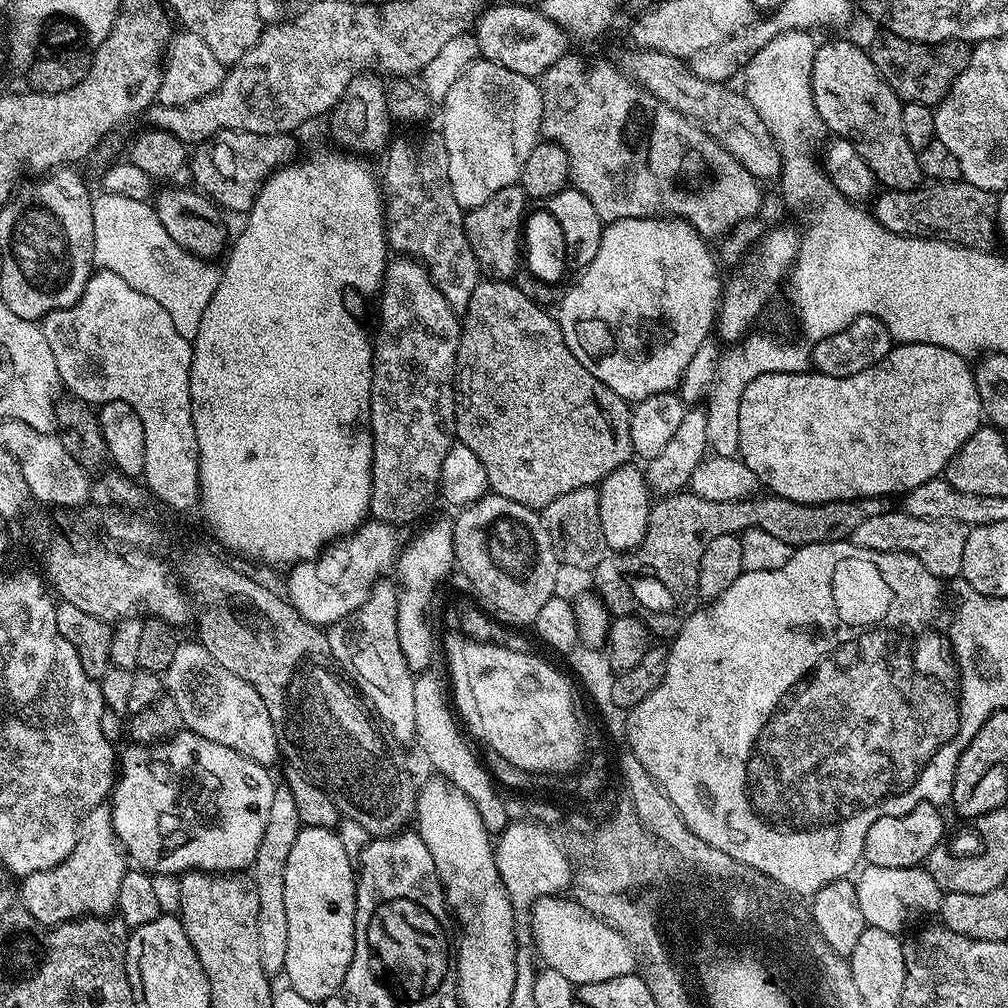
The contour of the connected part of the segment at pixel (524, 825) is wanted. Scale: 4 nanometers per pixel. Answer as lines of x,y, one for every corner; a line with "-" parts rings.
531,820
509,823
495,841
496,865
504,888
510,894
510,902
517,910
531,909
536,900
543,896
563,893
571,885
573,870
568,863
564,848
543,824

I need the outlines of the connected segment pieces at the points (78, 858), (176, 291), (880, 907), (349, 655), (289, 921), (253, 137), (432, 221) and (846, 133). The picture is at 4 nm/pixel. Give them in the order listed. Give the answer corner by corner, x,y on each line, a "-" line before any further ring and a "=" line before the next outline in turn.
102,803
97,808
91,808
82,818
74,850
70,850
66,859
58,862
58,866
50,870
38,870
19,881
20,901
24,903
29,914
45,926
65,924
67,920
79,920
81,916
108,918
117,911
118,889
122,886
122,878
129,870
130,864
126,859
124,848
120,845
120,839
114,834
111,807
107,803
=
107,191
101,195
97,195
92,202
92,258
95,267
118,274
122,282
134,286
134,290
146,294
146,298
154,298
154,302
158,302
158,306
170,314
174,330
178,330
178,334
190,342
195,340
202,314
206,306
210,306
214,290
218,290
221,269
212,265
215,263
194,256
178,246
178,242
166,234
162,222
158,222
158,214
151,203
=
865,865
857,873
854,883
865,923
871,928
896,935
903,933
902,930
922,916
935,915
943,896
933,876
920,866
908,868
=
384,578
377,580
372,588
372,593
368,595
366,602
362,602
362,606
358,606
358,610
354,610
349,616
343,616
337,624
333,624
327,629
328,641
332,656
348,673
348,679
356,685
360,695
368,699
372,709
382,717
389,729
400,728
398,736
401,741
411,741
416,735
414,726
414,682
416,676
402,654
402,646
398,646
398,598
396,597
398,588
395,583
387,584
386,581
387,579
=
301,827
298,838
294,838
294,846
290,846
290,856
286,858
286,870
284,871
284,898
286,900
286,962
283,975
288,976
287,983
302,998
310,998
317,1002
323,1002
332,997
342,986
346,978
346,970
354,958
354,938
356,937
356,878
354,861
348,857
346,850
342,850
342,842
338,842
335,831
331,828
306,828
=
219,132
202,144
195,145
190,156
195,187
221,209
246,214
252,208
260,187
277,168
283,168
296,148
292,134
263,136
249,132
=
439,131
412,132
409,136
393,135
384,158
382,195
389,249
401,257
419,260
428,269
442,298
450,302
455,312
463,313
464,307
470,302
470,294
474,294
474,286
481,282
482,273
478,258
474,258
474,250
470,250
470,242
466,238
465,209
458,206
458,198
454,198
454,190
450,186
450,162
443,135
=
848,40
821,43
814,54
810,74
814,106
825,129
833,137
849,140
885,189
909,192
921,187
920,157
902,134
902,102
876,72
867,51

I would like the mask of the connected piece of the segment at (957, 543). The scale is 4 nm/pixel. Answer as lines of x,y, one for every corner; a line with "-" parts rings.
889,510
874,518
866,518
858,530
850,537
851,543
866,550
879,552
908,552
916,556
930,570
930,574
942,580
950,580
960,576
962,570
962,554
966,550
966,538
969,525
955,524
949,520
927,520
914,518
903,510

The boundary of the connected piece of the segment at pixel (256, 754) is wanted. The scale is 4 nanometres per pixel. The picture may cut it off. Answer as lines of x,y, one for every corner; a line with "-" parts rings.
199,642
192,644
177,643
174,650
174,658
170,658
170,666
163,673
162,684
168,695
178,706
178,714
182,718
184,728
189,732
198,734
202,738
210,738
210,742
218,742
218,746
226,746
246,758
250,758
255,764
272,766
282,750
276,741
274,722
270,722
270,714
266,710
266,702
258,698
258,690
250,686
250,682
242,682
238,674
226,670
226,666
218,666
214,658
202,647

